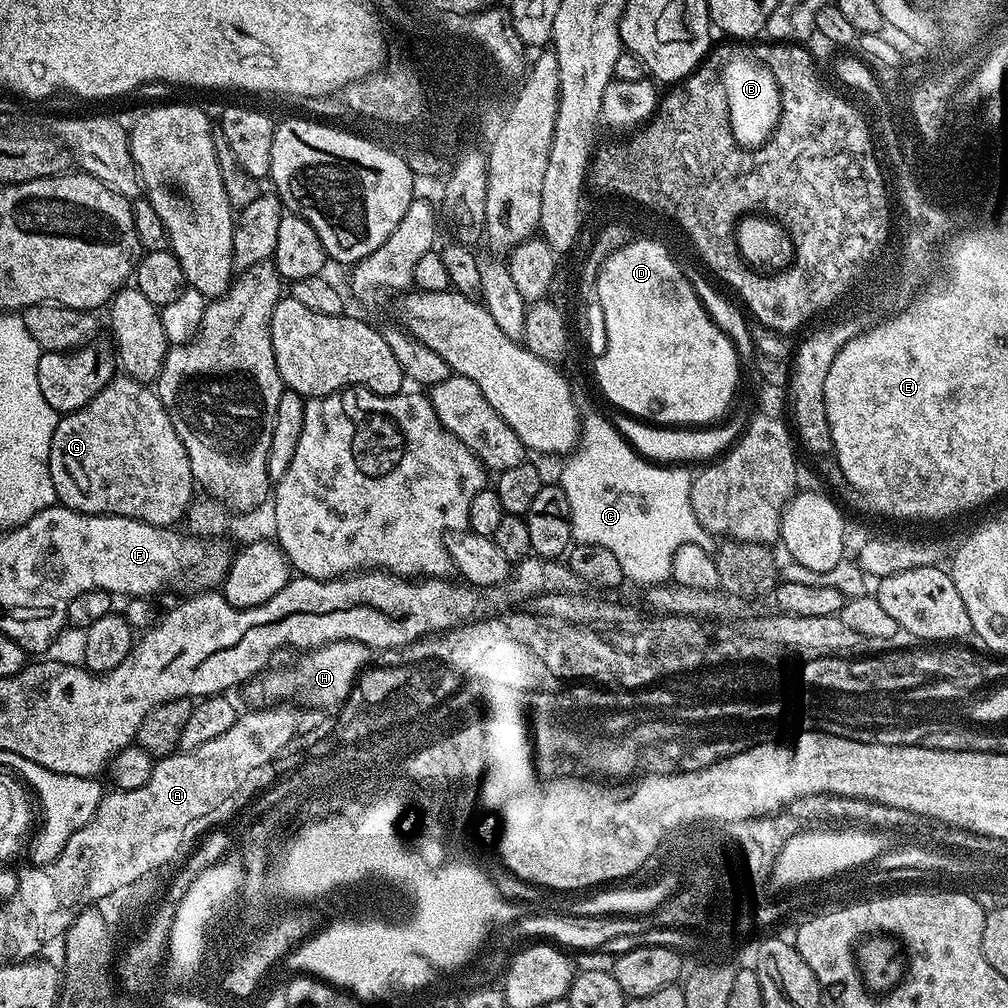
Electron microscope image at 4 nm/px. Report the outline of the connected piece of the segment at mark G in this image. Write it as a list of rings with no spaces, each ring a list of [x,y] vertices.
[[[123,374],[113,378],[97,396],[90,398],[90,402],[86,402],[86,406],[82,406],[73,412],[65,412],[57,419],[56,429],[50,442],[48,469],[50,470],[50,478],[54,482],[57,501],[63,507],[73,508],[76,512],[88,512],[92,516],[129,516],[132,520],[156,524],[159,528],[175,525],[177,523],[175,520],[183,518],[184,511],[187,510],[188,503],[192,500],[192,488],[194,489],[190,458],[186,454],[186,446],[182,446],[182,442],[162,406],[162,402],[149,385],[139,384],[137,380],[132,380],[129,376]]]

